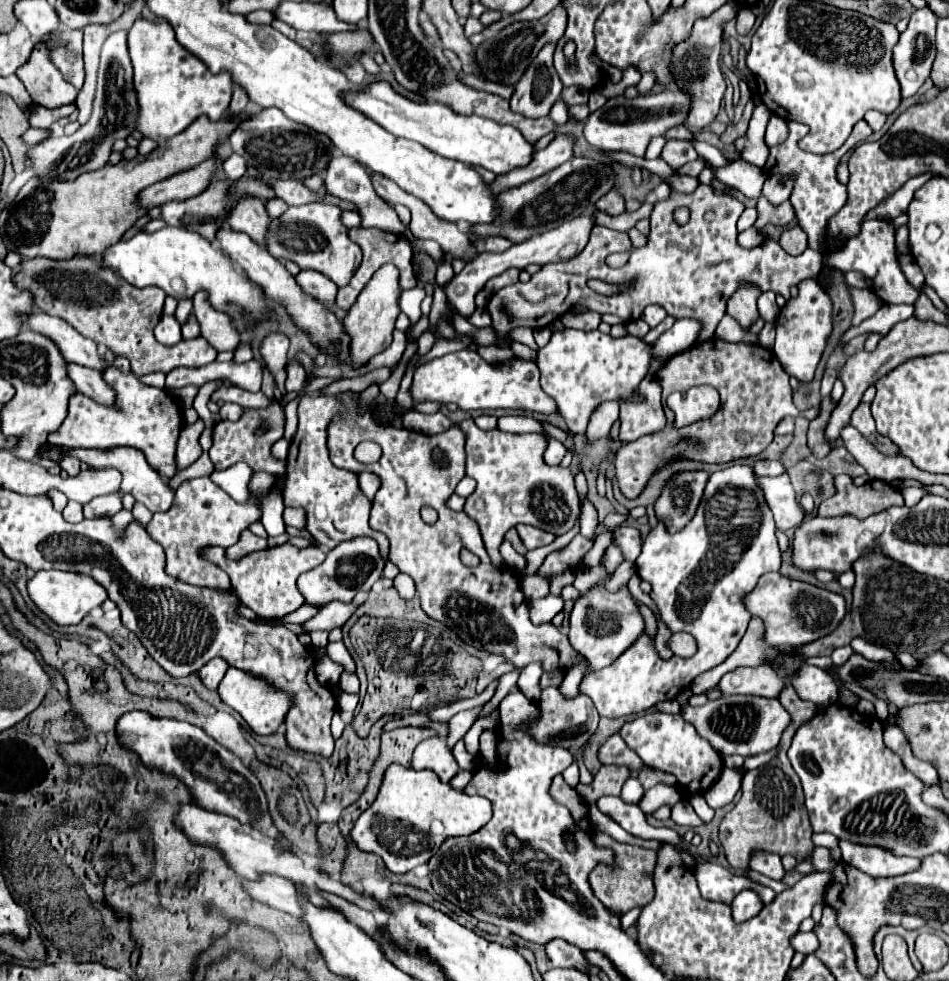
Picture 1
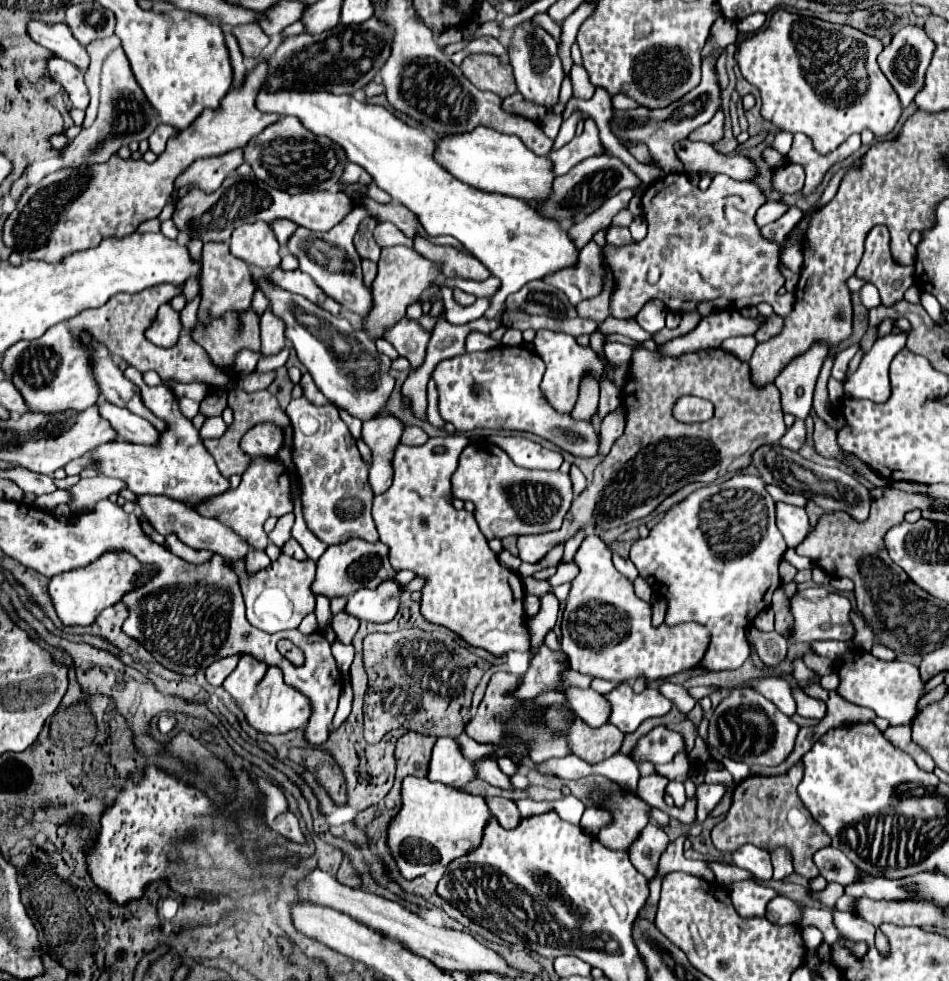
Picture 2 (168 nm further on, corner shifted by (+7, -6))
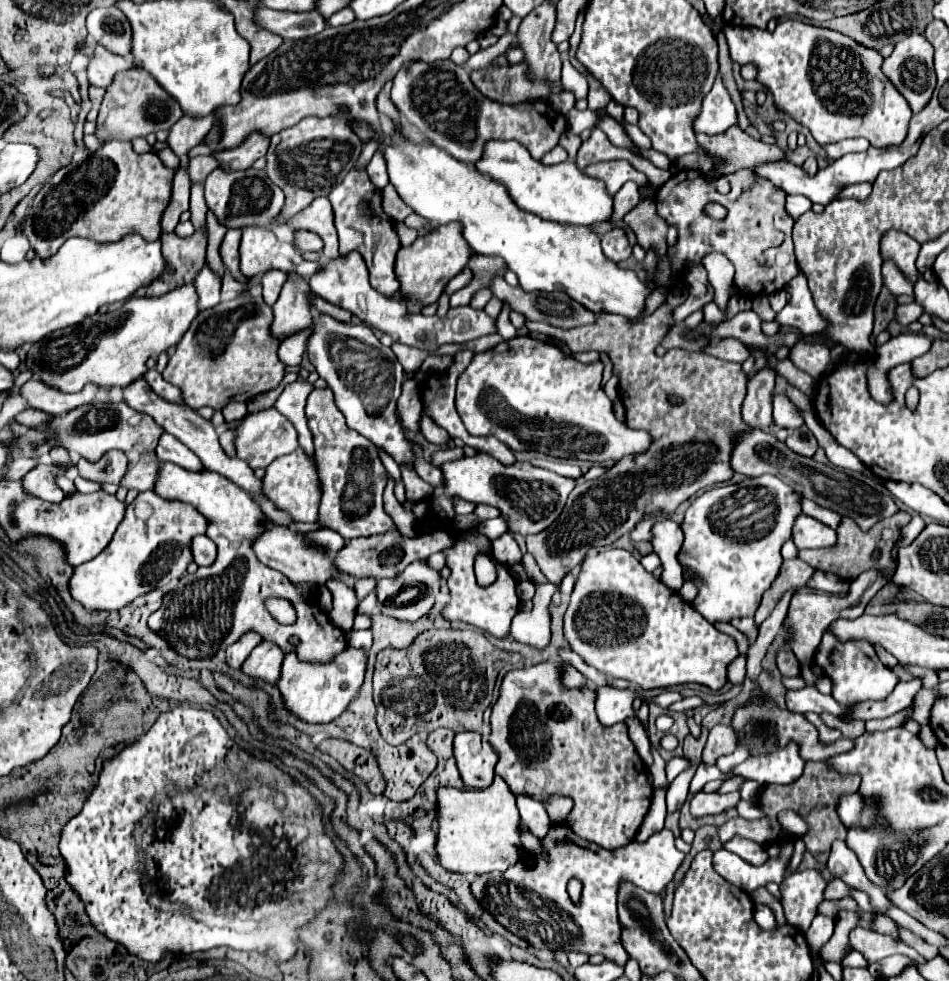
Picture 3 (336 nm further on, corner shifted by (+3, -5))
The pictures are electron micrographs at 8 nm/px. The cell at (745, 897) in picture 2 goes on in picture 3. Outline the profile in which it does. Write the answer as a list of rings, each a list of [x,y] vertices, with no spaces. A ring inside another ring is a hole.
[[[796,870],[782,882],[782,906],[788,924],[806,932],[814,920],[820,902],[824,900],[828,880],[820,870]]]

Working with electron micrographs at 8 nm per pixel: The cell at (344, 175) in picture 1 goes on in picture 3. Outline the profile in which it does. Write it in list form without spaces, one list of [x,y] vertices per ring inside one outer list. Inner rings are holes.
[[[376,150],[374,158],[366,166],[366,170],[368,170],[370,180],[374,180],[374,184],[378,184],[378,188],[384,188],[388,184],[388,170],[386,170],[386,160],[384,160],[382,150]]]

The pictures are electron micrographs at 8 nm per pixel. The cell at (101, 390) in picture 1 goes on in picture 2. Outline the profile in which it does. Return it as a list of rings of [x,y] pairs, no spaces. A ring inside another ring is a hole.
[[[98,401],[96,407],[100,415],[110,421],[112,429],[118,433],[118,439],[130,443],[142,443],[142,445],[154,445],[154,441],[158,441],[158,431],[154,429],[154,425],[150,425],[150,421],[110,401]]]

